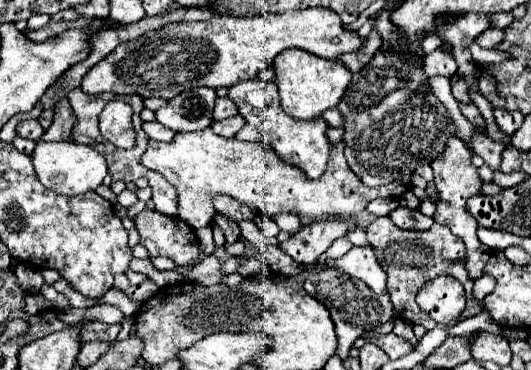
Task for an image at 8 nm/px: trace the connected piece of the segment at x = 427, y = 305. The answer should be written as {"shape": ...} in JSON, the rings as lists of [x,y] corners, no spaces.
{"shape":[[[439,276],[429,280],[417,294],[417,304],[435,322],[449,324],[461,316],[465,310],[465,290],[461,282],[451,276]]]}

